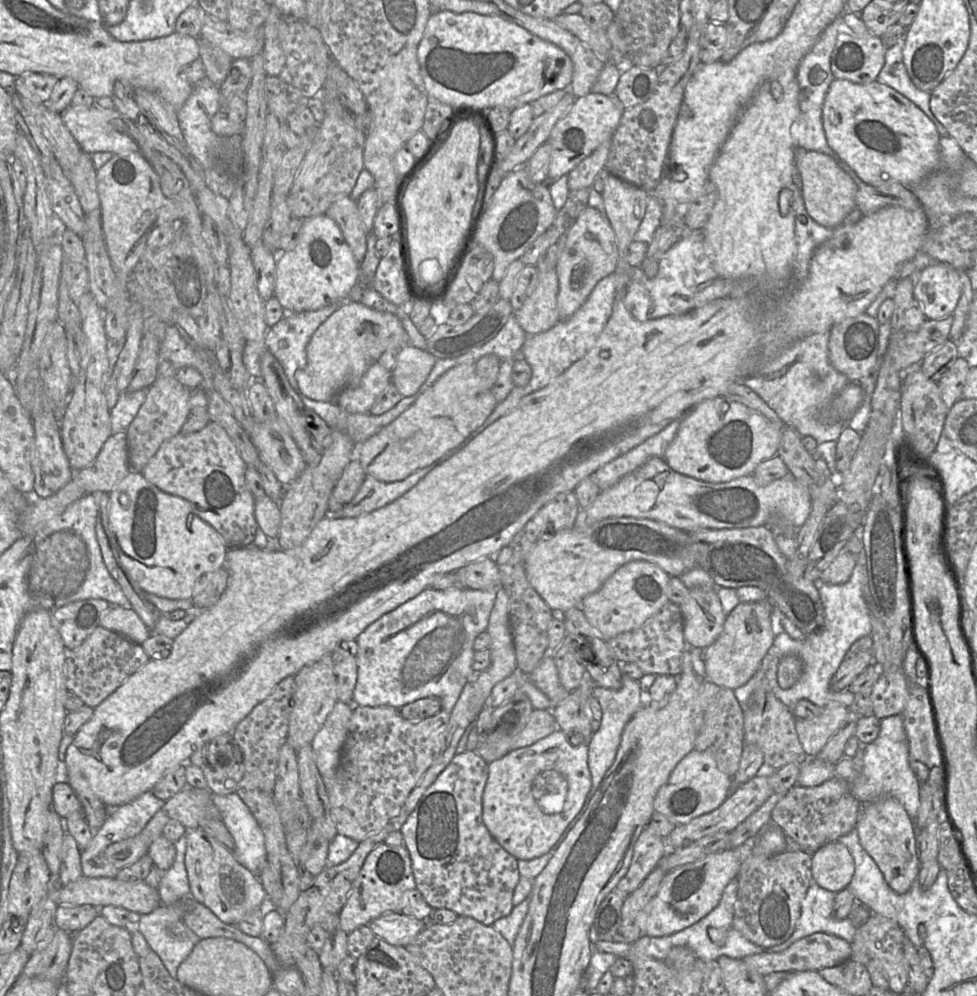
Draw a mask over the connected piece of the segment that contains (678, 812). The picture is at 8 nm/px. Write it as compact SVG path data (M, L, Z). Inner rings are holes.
M694 749L676 765L668 781L658 791L654 811L676 825L687 823L717 809L725 802L732 792L731 778L719 769L711 755Z

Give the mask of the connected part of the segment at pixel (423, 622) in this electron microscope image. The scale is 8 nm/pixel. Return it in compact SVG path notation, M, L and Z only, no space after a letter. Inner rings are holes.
M450 587L443 590L437 590L432 588L426 588L414 598L401 604L394 610L382 615L380 618L371 623L363 632L361 632L356 638L358 645L357 651L357 682L353 692L353 705L354 706L390 706L396 709L400 709L402 706L414 702L418 699L426 697L437 697L441 701L442 709L445 709L448 713L451 710L464 685L473 679L474 671L472 670L473 661L473 642L475 638L481 633L485 632L489 615L496 599L496 593L499 589L489 588L486 590L475 590L465 587Z

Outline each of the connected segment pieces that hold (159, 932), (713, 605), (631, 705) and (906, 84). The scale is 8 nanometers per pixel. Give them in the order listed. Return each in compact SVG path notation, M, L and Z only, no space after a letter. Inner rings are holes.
M160 904L151 913L141 915L137 925L137 930L173 978L176 978L178 967L195 946L193 940L177 939L168 933L169 924L180 917L180 908Z
M693 588L678 605L683 619L683 638L689 647L705 649L720 635L725 620L720 600L712 588Z
M624 674L621 688L615 690L595 685L592 689L592 696L598 701L602 710L600 727L592 734L588 742L588 767L591 773L592 788L596 790L615 760L626 724L643 705L648 705L648 697L641 690L638 680L633 680Z
M904 39L886 49L885 63L876 81L887 85L917 105L934 123L938 120L930 109L931 92L918 89L910 79L903 62Z

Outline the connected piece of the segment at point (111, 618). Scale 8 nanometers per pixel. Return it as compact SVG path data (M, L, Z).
M118 605L110 606L102 615L100 625L140 645L151 635L151 631L134 609Z

